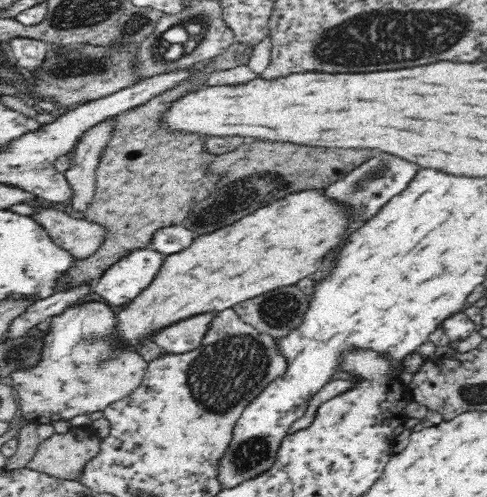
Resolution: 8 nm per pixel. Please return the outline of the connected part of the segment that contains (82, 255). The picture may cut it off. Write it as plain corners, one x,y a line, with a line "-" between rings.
52,207
38,209
32,218
37,219
39,223
48,231
53,242
66,250
78,262
88,260
98,252
98,247
106,242
106,233
108,227
97,222
90,222
84,218
77,219
70,217
69,214

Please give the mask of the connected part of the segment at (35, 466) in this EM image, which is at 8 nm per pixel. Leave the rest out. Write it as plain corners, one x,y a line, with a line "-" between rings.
73,427
65,433
54,433
43,440
36,454
26,464
30,470
35,470
50,476
56,476
67,481
78,481
84,472
86,463
94,458
100,450
101,439
94,433

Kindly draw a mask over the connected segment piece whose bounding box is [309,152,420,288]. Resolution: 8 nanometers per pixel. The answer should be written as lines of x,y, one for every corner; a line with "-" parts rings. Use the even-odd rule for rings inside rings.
378,154
374,158
370,158
368,162
360,164
356,168
352,169
348,174
342,177
342,180
334,182
332,186
328,186
324,192
326,196
332,200
332,202
338,202
338,204
344,204
348,206
346,209
346,217
348,217
348,222
346,222
346,230
342,234
342,241
323,259
322,265
319,266
318,271
311,278
314,281
314,285
322,284
324,280
328,280
334,270
336,270
336,264
338,264
338,258
342,256
342,250
344,247
348,246
350,242
349,238
361,228
365,222
374,218
382,207
394,197
397,197
400,193
404,193
406,189
409,188
411,182
418,174
418,168
414,162
408,162
408,160
402,160
402,158
396,158
394,154

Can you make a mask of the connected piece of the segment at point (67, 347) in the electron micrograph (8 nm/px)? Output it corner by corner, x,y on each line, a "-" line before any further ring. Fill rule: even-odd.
101,301
87,303
68,308
63,314
54,316
45,336
45,347
41,361
35,367
17,370
12,373
12,387
19,396
22,416
34,425
52,425
58,420
69,420
75,416
90,414
104,410
107,406
118,402
141,386
149,362
140,356
136,349
118,349
112,341
112,326
116,323
116,314
109,305

